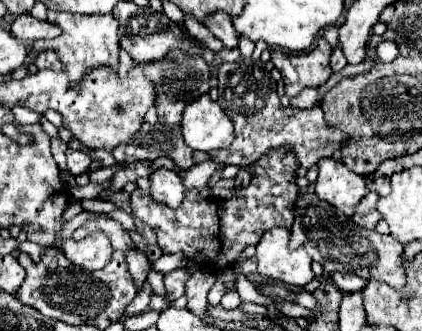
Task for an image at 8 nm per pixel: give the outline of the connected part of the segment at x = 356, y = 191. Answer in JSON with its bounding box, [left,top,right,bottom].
[316,157,368,215]

